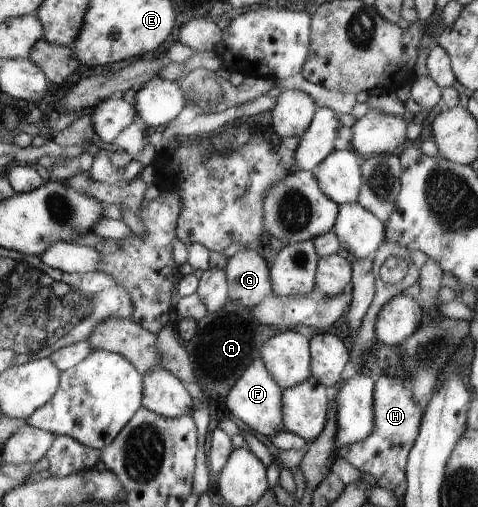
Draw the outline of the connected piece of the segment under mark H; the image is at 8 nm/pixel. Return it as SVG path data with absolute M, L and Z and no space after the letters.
M386 374L374 379L375 426L372 433L364 441L339 447L336 456L347 460L359 472L374 476L377 486L388 491L401 490L408 478L408 457L415 448L416 438L423 424L424 410L412 397L412 390L407 382L395 380Z

